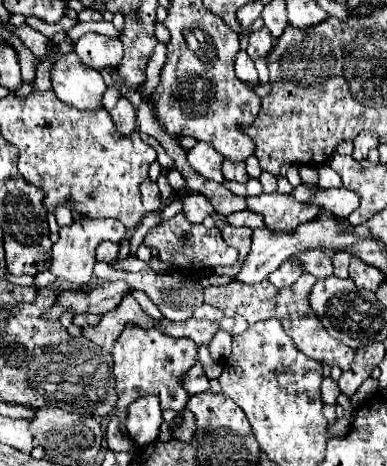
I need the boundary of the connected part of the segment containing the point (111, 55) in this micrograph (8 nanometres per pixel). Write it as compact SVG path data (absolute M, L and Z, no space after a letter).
M87 33L75 43L75 53L85 65L103 71L119 65L119 61L123 59L123 45L115 37Z

